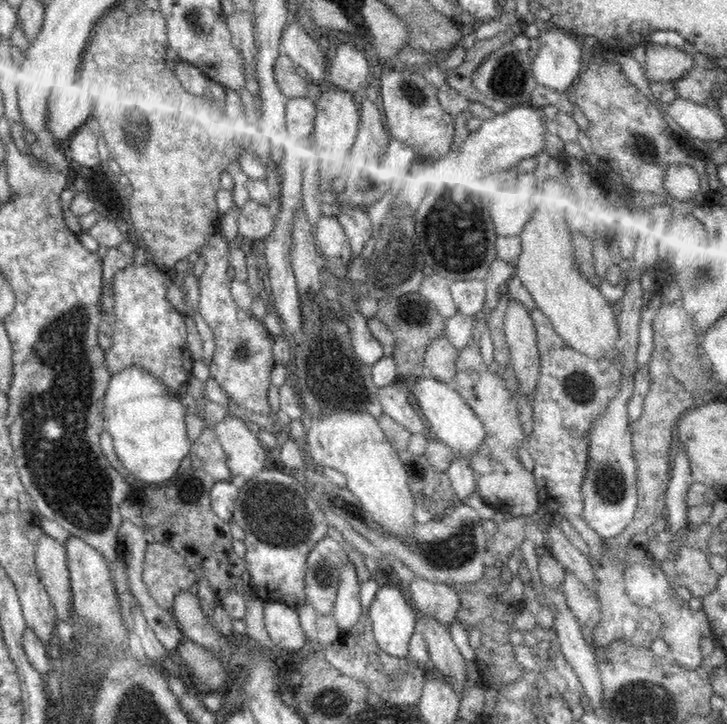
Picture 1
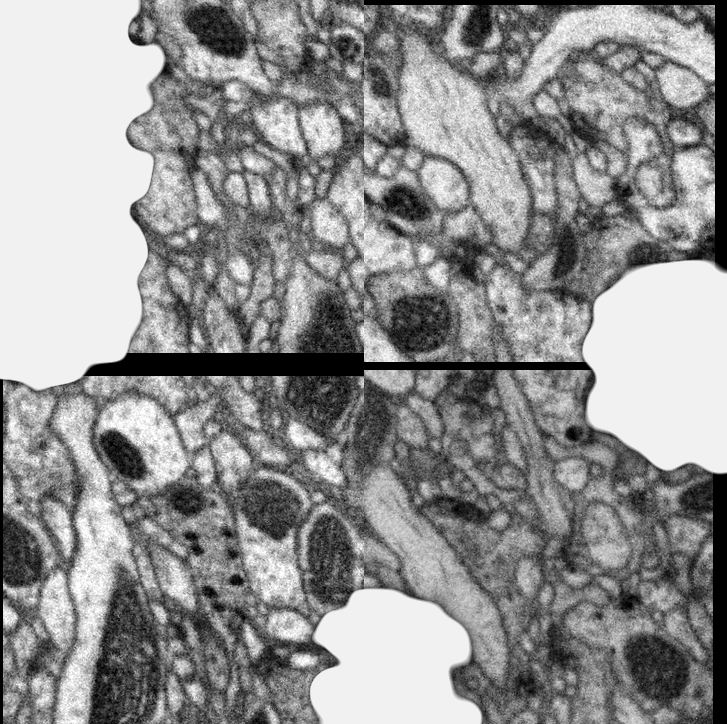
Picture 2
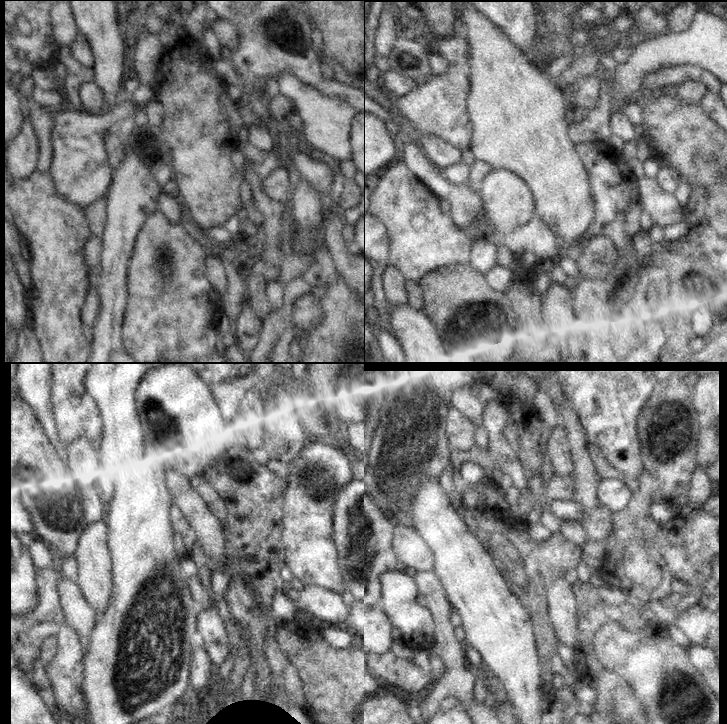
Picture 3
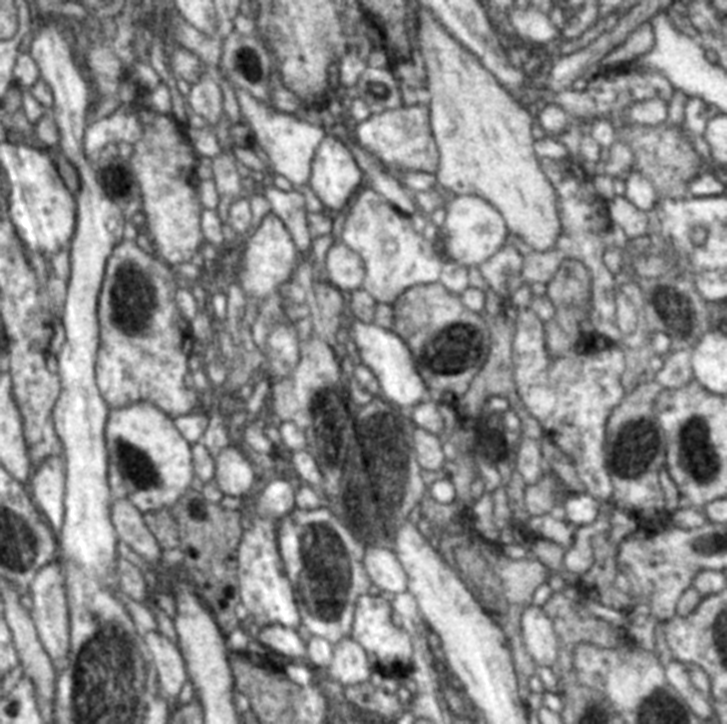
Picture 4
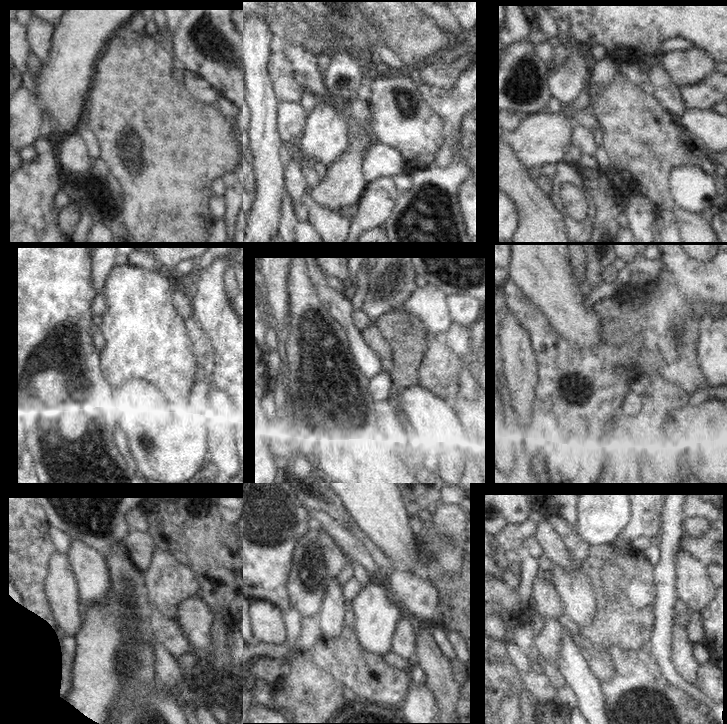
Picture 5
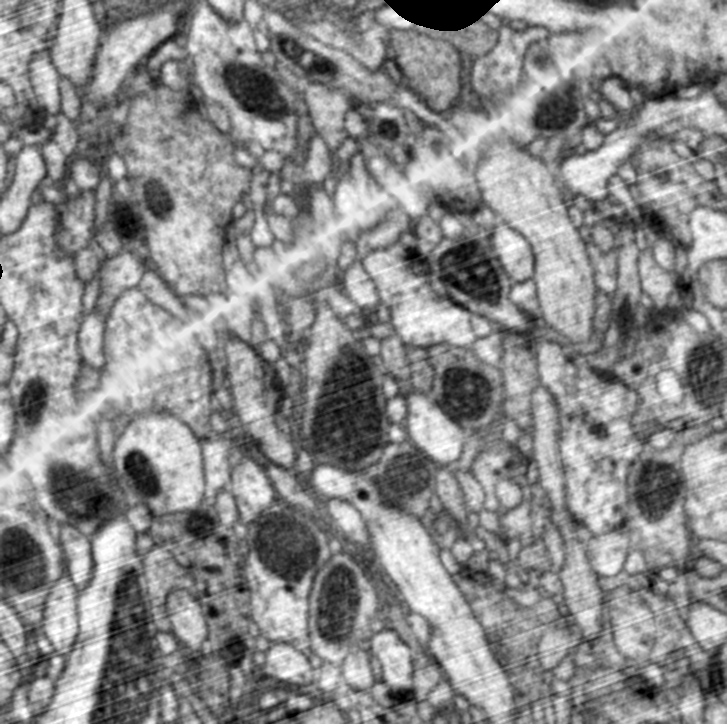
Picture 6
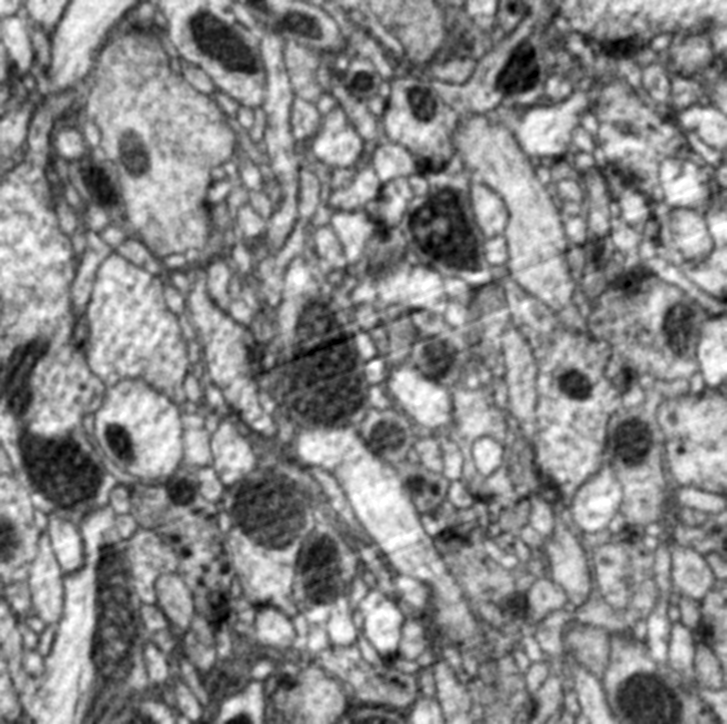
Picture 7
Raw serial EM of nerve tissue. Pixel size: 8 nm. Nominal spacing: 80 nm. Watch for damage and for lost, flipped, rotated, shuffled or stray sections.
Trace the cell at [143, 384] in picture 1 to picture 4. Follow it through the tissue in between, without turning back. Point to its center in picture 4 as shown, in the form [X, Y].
[155, 461]

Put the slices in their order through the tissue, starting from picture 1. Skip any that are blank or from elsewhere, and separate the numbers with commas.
1, 5, 7, 6, 2, 3, 4

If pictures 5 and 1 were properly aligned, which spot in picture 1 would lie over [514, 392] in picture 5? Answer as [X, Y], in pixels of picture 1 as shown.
[521, 390]

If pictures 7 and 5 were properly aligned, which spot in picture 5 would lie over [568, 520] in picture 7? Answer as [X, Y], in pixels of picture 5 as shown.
[571, 531]

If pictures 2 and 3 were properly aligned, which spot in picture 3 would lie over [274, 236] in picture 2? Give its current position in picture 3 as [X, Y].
[313, 237]

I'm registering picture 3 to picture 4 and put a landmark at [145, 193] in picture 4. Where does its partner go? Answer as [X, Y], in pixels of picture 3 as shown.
[180, 159]

